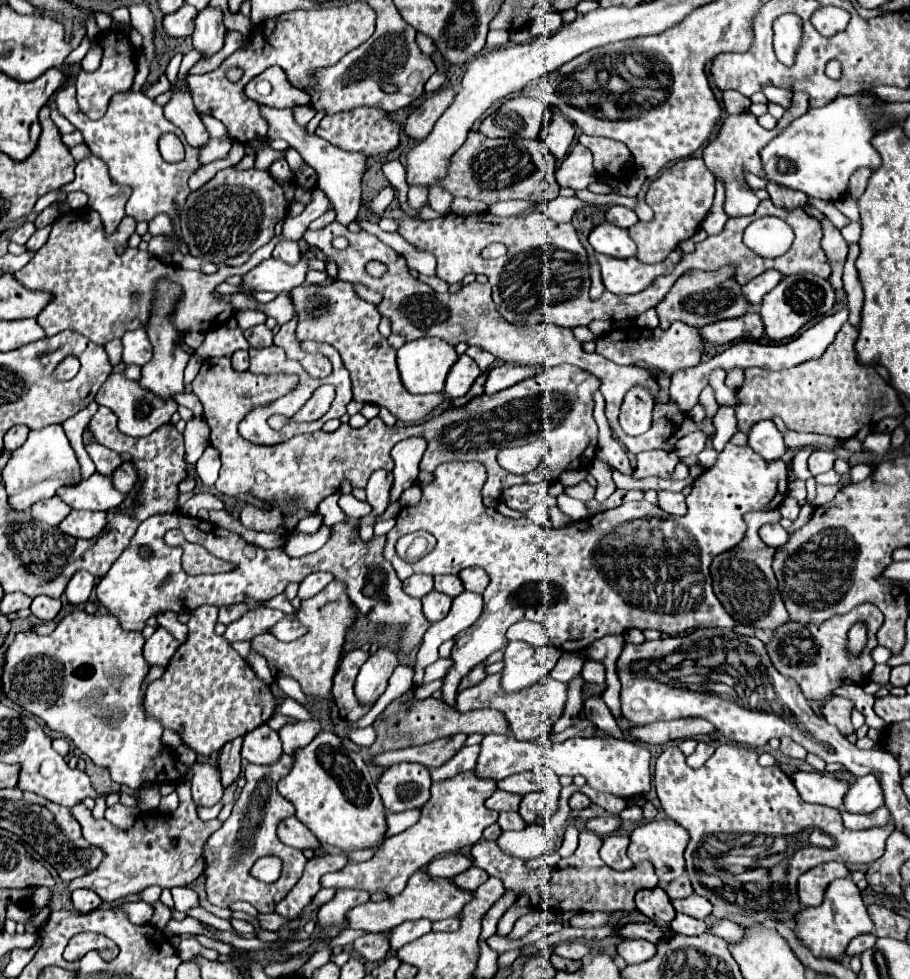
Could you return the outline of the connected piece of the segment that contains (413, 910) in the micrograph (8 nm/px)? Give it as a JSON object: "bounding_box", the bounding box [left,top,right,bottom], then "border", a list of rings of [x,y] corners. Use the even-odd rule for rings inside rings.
{"bounding_box":[346,870,472,932],"border":[[[420,870],[418,874],[410,878],[402,894],[394,898],[386,898],[382,902],[366,902],[362,906],[356,906],[348,912],[346,918],[348,918],[350,928],[360,928],[366,932],[384,932],[406,920],[420,920],[420,918],[444,920],[444,918],[458,916],[464,904],[470,902],[470,898],[472,898],[472,892],[454,886],[450,878],[432,878],[426,870]]]}

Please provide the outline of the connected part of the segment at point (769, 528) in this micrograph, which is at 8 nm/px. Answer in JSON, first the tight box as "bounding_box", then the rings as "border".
{"bounding_box":[760,524,788,548],"border":[[[766,524],[760,528],[760,538],[764,544],[768,544],[772,548],[780,548],[786,544],[788,532],[780,524]]]}

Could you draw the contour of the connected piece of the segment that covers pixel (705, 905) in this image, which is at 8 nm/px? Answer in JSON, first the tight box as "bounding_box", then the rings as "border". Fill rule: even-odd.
{"bounding_box":[672,894,712,920],"border":[[[692,894],[692,896],[682,898],[682,900],[674,900],[672,906],[676,912],[684,912],[684,914],[698,918],[698,920],[704,920],[712,912],[712,904],[698,894]]]}

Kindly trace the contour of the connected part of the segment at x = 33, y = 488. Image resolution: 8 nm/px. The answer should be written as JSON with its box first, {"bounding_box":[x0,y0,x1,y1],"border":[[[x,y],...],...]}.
{"bounding_box":[2,424,80,512],"border":[[[60,424],[30,432],[28,440],[12,452],[12,458],[2,470],[2,482],[8,492],[8,502],[16,512],[26,512],[34,502],[52,498],[60,486],[78,482],[80,478],[76,476],[80,476],[80,464]]]}

